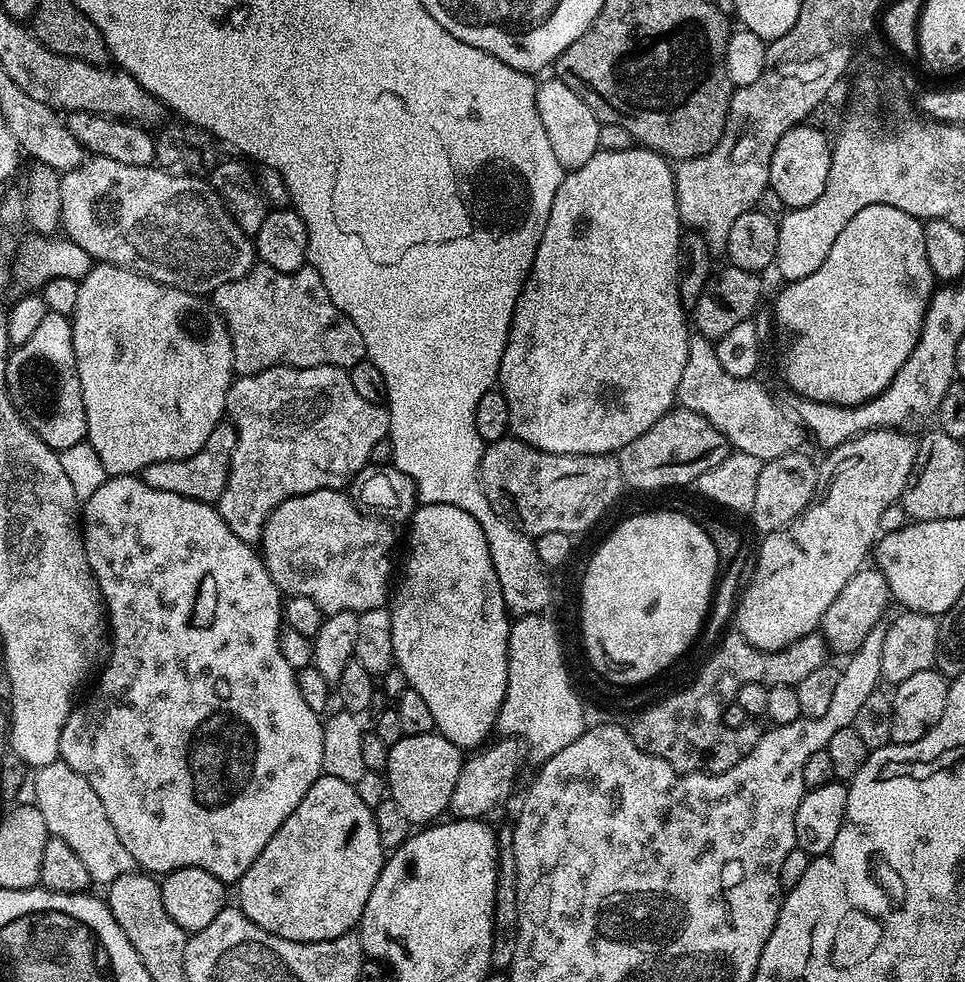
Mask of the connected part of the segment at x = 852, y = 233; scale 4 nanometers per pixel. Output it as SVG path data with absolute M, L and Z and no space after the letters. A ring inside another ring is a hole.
M871 204L866 206L866 210L858 210L846 226L842 226L842 234L838 234L838 239L834 241L834 246L830 246L830 254L826 254L826 262L814 270L814 274L806 274L806 278L785 283L785 288L776 296L776 320L788 332L796 332L792 344L784 352L784 380L797 392L797 397L805 400L817 400L823 404L841 404L842 406L854 406L855 404L865 404L872 400L902 370L902 362L910 358L914 346L918 346L920 331L926 318L928 304L932 300L934 291L934 277L931 272L930 262L926 262L926 242L924 241L924 226L915 216L906 214L894 206L885 204Z

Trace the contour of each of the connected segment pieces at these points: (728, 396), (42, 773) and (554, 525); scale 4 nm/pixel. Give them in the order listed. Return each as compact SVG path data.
M696 334L688 341L686 367L682 369L682 382L678 382L676 398L679 407L702 414L714 430L727 438L735 451L754 454L754 458L761 462L803 449L806 432L799 419L792 414L787 416L783 406L758 381L750 376L734 378L734 374L726 374L718 362L715 343Z
M65 760L50 762L50 766L35 769L34 790L36 809L42 818L46 818L48 835L62 838L62 842L66 842L66 846L78 854L86 871L90 873L93 885L107 886L114 882L114 878L122 878L122 874L137 871L136 860L130 850L122 846L122 838L118 838L102 801L98 799L98 794L94 794L94 786L90 786L90 782L86 782L78 770L71 768Z
M511 434L502 440L493 440L485 447L480 463L480 485L497 514L533 538L555 532L579 534L586 531L615 502L620 488L625 487L620 462L615 455L539 452Z

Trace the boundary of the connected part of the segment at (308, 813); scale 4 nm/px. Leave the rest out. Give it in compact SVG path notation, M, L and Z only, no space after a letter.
M321 774L314 782L314 786L310 786L310 790L306 790L306 798L302 798L302 802L298 802L298 806L294 806L294 814L290 814L290 818L286 818L286 822L282 822L282 826L278 826L274 838L270 838L270 842L266 842L266 850L262 850L262 854L258 854L258 858L254 858L254 866L250 866L250 870L246 870L246 874L242 874L242 878L238 881L238 889L240 888L238 907L246 918L250 918L250 922L254 922L254 926L262 926L262 930L266 930L270 934L278 934L290 942L333 940L342 934L353 931L359 925L362 914L366 910L366 902L370 902L370 890L374 890L374 886L378 882L378 874L384 869L385 859L386 850L378 838L376 813L366 806L366 802L362 802L362 798L358 798L356 785L342 782L342 778Z

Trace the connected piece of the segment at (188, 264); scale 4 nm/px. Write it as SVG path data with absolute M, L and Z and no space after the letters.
M92 156L85 159L84 163L78 165L74 170L61 175L60 190L62 192L60 227L63 235L67 239L73 240L78 246L82 246L82 250L86 250L86 254L91 256L93 261L102 264L113 264L119 268L142 274L159 284L181 288L193 294L210 294L218 286L222 286L222 282L242 278L257 263L256 245L253 237L246 235L238 226L238 222L232 220L231 214L228 213L228 207L224 204L224 199L212 189L211 183L207 179L199 176L185 176L174 172L166 172L164 169L155 166L122 166L122 162L114 162L114 158Z

